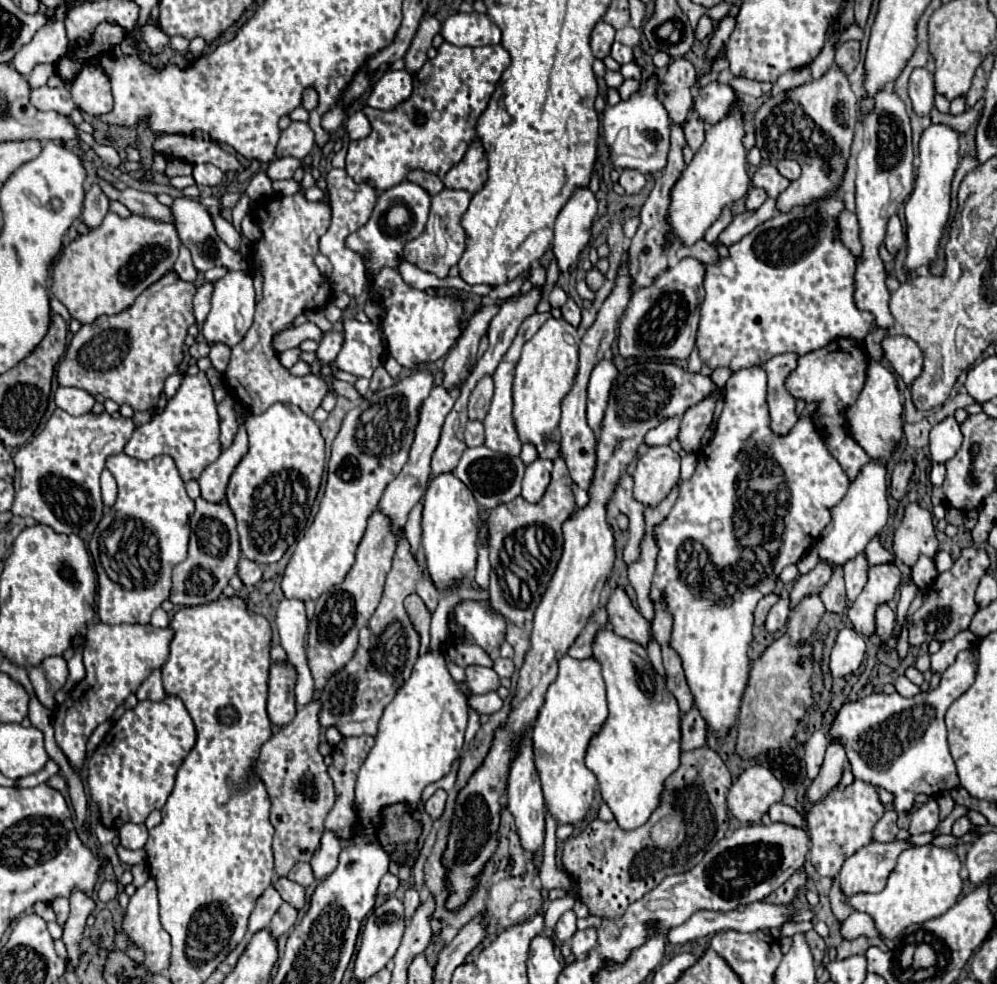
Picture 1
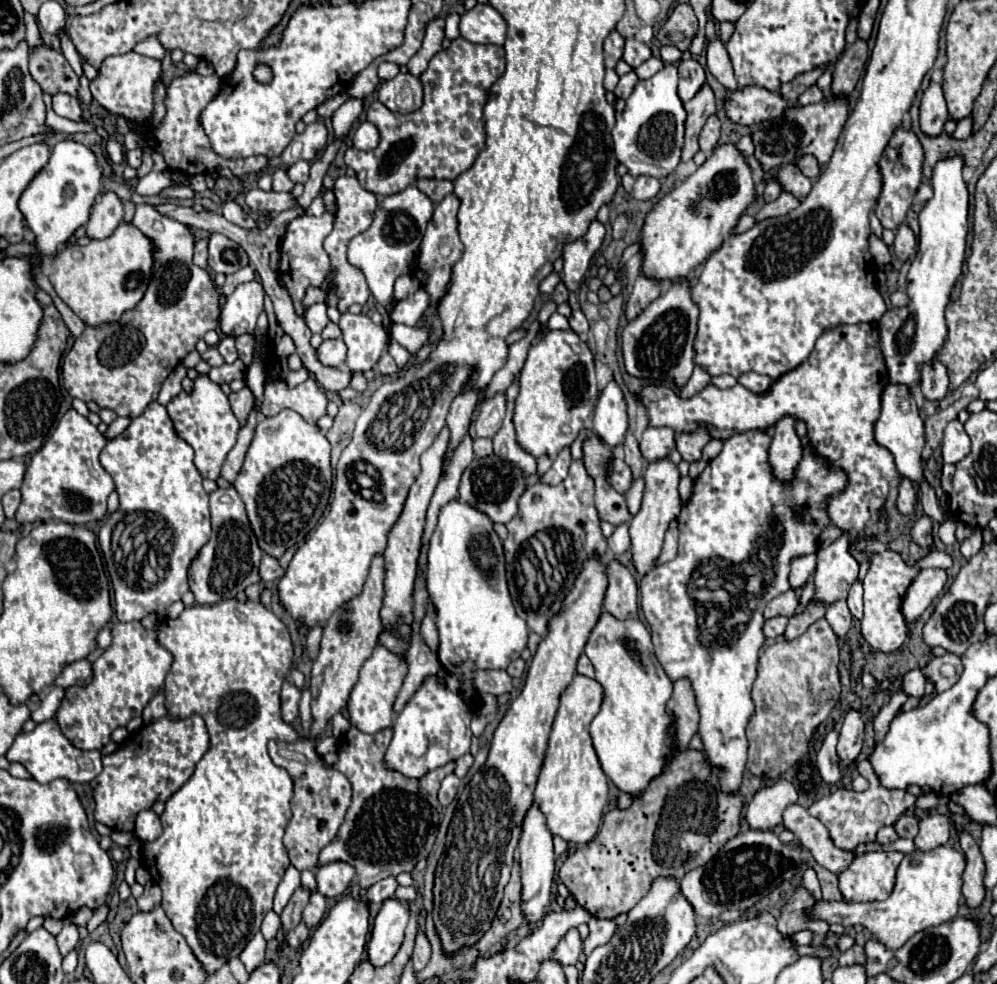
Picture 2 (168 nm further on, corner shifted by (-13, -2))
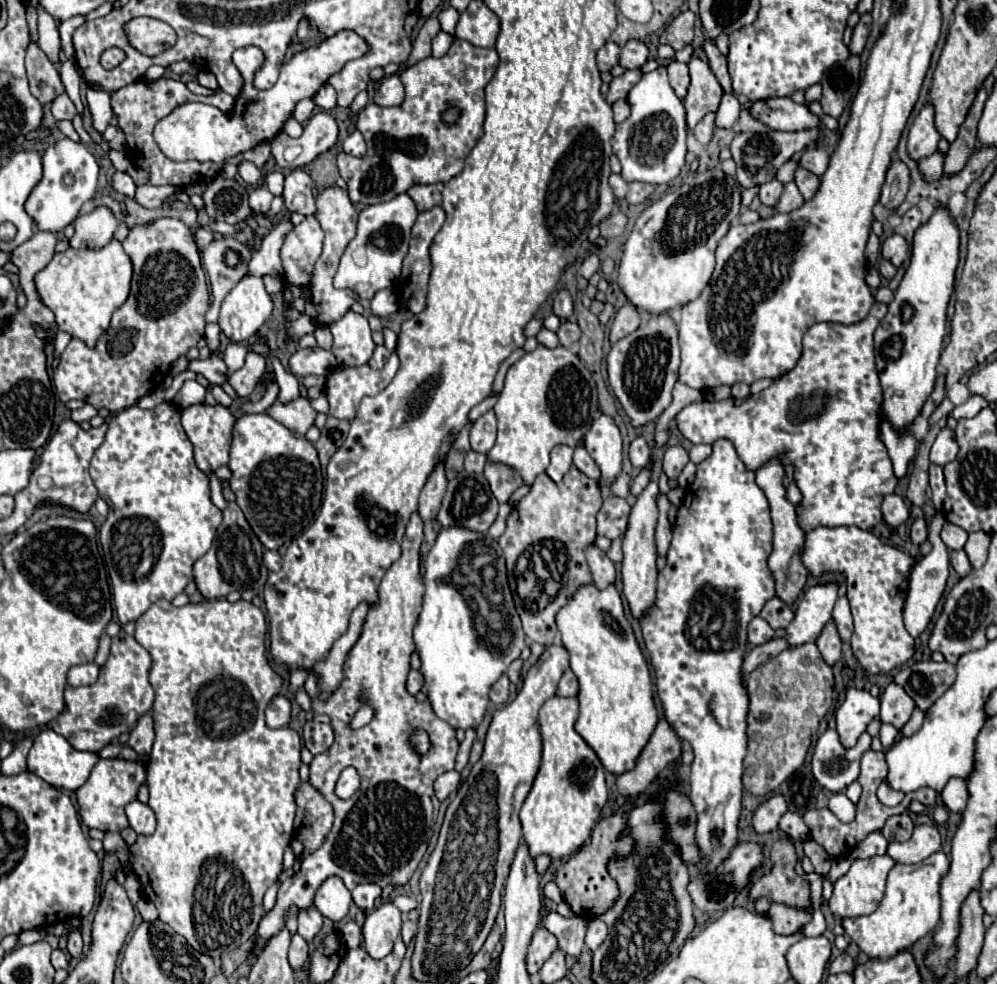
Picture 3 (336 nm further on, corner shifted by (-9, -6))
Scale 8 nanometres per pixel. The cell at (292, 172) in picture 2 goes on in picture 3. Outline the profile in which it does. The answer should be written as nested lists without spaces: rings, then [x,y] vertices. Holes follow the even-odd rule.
[[[296,168],[286,176],[284,184],[284,204],[290,212],[300,212],[304,216],[316,214],[315,197],[312,193],[312,180],[302,170]]]

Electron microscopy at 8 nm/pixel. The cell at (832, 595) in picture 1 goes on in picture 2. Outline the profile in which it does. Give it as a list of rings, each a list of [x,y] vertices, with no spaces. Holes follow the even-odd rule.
[[[838,600],[838,602],[830,604],[824,618],[826,618],[828,624],[832,626],[836,638],[844,638],[846,632],[850,630],[850,626],[852,626],[852,616],[850,616],[850,612],[848,612],[846,600]]]

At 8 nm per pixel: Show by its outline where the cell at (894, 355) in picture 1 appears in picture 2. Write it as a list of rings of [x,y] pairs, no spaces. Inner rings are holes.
[[[934,360],[932,364],[924,364],[920,368],[920,388],[926,400],[942,400],[948,394],[948,372],[946,366],[938,360]]]

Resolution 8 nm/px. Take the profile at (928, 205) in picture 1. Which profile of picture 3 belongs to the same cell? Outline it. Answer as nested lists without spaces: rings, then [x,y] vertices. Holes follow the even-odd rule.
[[[938,206],[930,220],[922,224],[912,242],[912,258],[910,266],[906,268],[906,274],[896,290],[894,300],[888,306],[888,314],[882,318],[882,326],[874,332],[874,350],[876,350],[876,366],[880,372],[880,384],[884,390],[884,402],[882,412],[884,416],[898,428],[910,428],[912,420],[922,410],[926,398],[930,396],[936,380],[936,366],[942,352],[942,342],[946,334],[946,308],[950,302],[950,296],[954,292],[954,274],[958,266],[958,246],[960,246],[960,232],[958,226],[946,206]]]

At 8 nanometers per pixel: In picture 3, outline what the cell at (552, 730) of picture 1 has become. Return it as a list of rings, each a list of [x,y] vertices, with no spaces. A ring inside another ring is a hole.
[[[552,696],[540,708],[538,724],[544,742],[542,766],[520,810],[524,842],[528,844],[532,856],[548,854],[552,858],[562,858],[574,854],[590,838],[590,832],[596,826],[600,812],[608,800],[604,766],[600,764],[594,750],[574,730],[576,720],[576,696]]]

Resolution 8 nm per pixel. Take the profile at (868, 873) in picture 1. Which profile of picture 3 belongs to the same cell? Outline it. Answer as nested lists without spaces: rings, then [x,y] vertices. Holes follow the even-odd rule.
[[[884,854],[884,856],[872,856],[872,858],[864,858],[864,860],[854,860],[848,874],[844,874],[842,878],[836,880],[834,884],[834,892],[830,898],[830,910],[842,918],[846,916],[864,916],[864,914],[872,914],[882,898],[884,898],[884,886],[886,886],[886,876],[890,872],[890,868],[896,862]]]

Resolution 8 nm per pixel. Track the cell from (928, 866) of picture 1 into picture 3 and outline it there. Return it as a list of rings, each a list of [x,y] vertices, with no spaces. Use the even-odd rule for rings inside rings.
[[[940,850],[920,864],[896,864],[886,882],[886,894],[876,912],[858,918],[844,918],[846,934],[860,944],[870,958],[890,958],[912,946],[916,940],[932,932],[940,922],[940,880],[950,870],[950,858]]]

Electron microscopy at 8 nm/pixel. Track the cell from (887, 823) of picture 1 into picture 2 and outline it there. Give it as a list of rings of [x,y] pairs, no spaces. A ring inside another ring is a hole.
[[[884,826],[884,828],[880,828],[878,834],[876,834],[876,842],[878,842],[878,844],[890,844],[890,842],[894,842],[896,838],[898,838],[898,834],[896,834],[896,830],[894,830],[892,826]]]

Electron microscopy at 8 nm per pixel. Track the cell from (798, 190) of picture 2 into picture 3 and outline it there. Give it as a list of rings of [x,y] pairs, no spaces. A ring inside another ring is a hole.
[[[796,168],[794,182],[796,182],[796,186],[798,186],[804,200],[810,200],[816,194],[816,188],[820,184],[820,180],[816,176],[812,176],[812,172],[808,172],[804,168]]]

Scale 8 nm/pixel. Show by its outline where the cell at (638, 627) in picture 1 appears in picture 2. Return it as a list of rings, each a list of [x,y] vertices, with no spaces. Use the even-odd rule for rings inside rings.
[[[618,560],[606,562],[608,588],[604,596],[604,610],[616,618],[636,618],[638,616],[638,586],[634,576]]]

